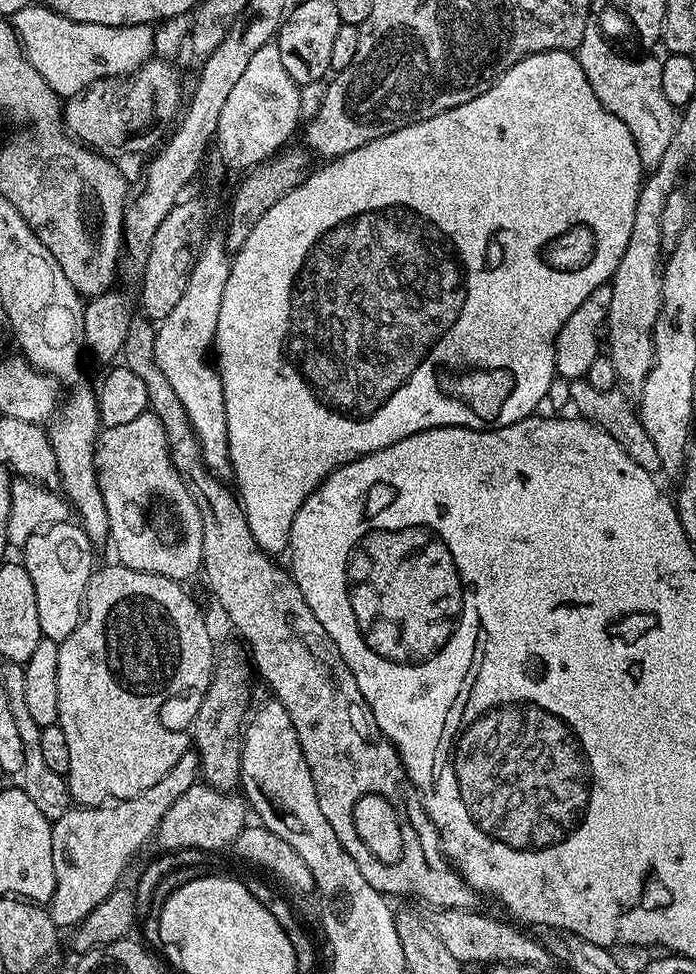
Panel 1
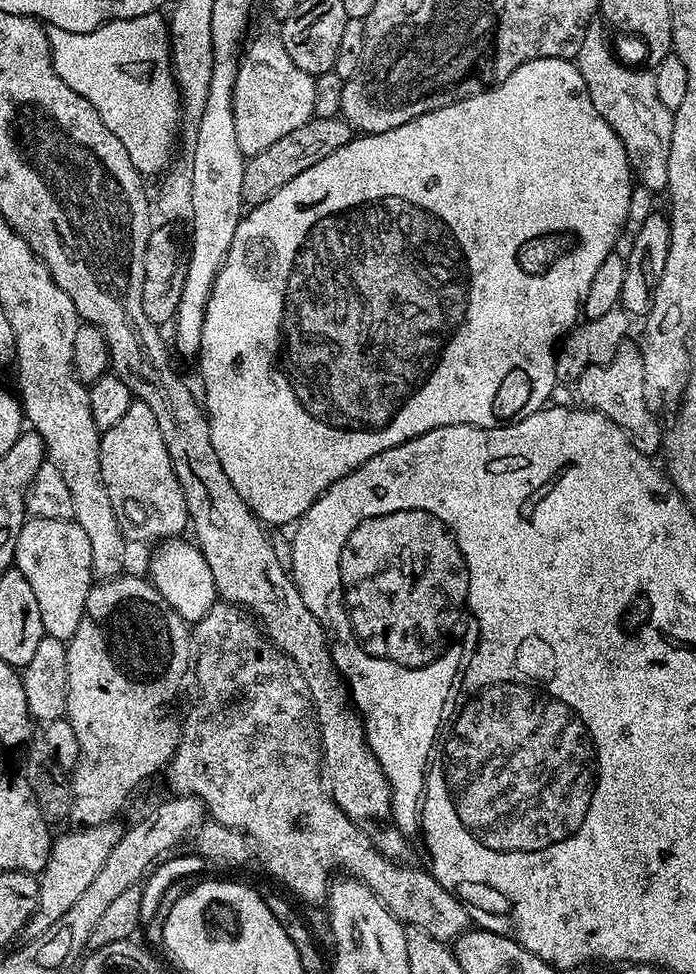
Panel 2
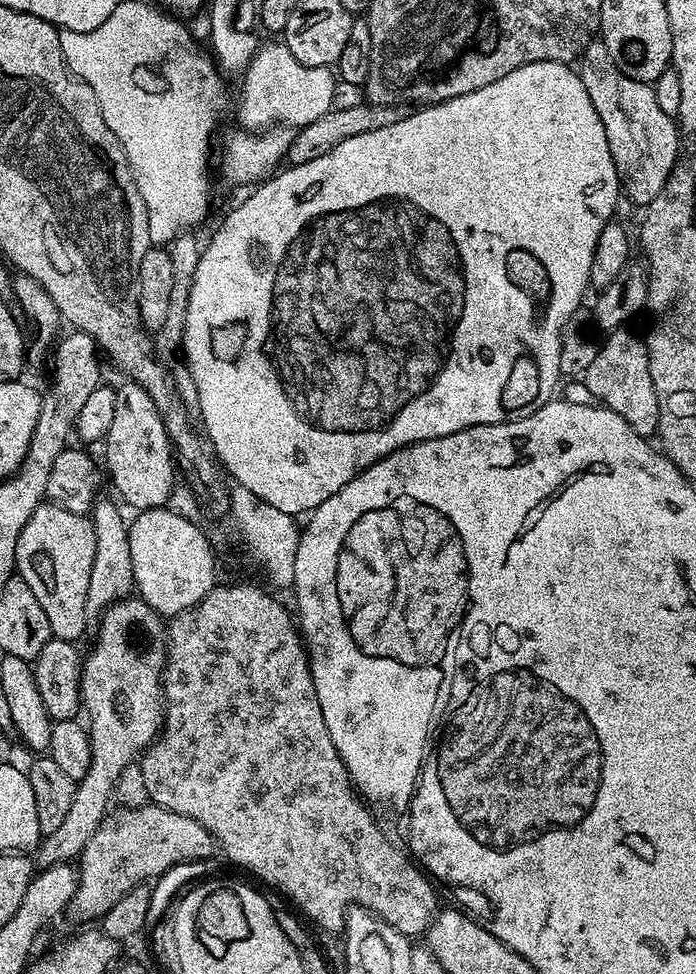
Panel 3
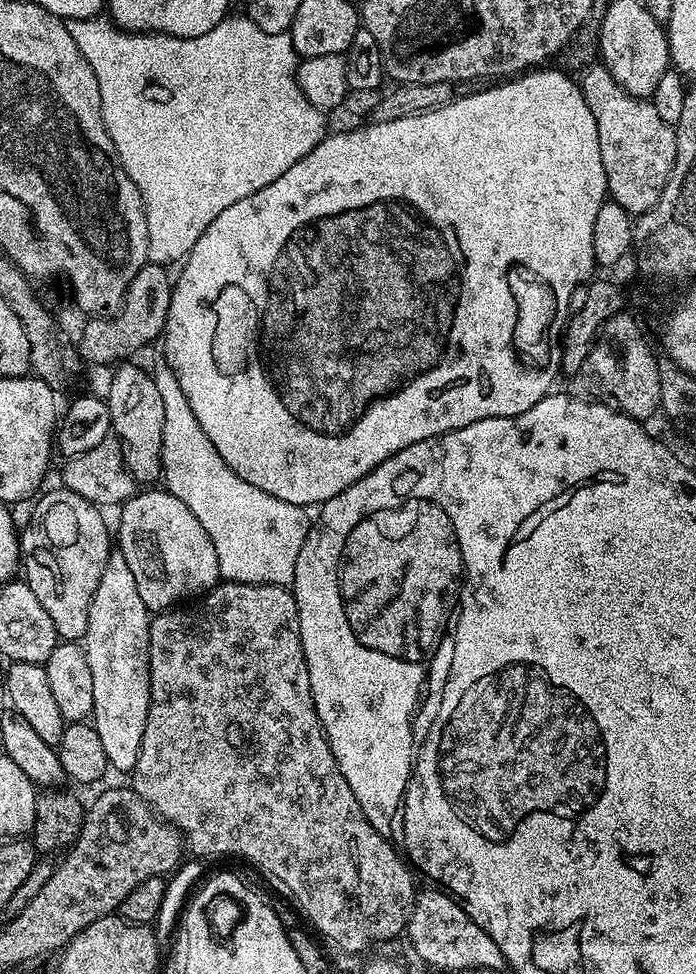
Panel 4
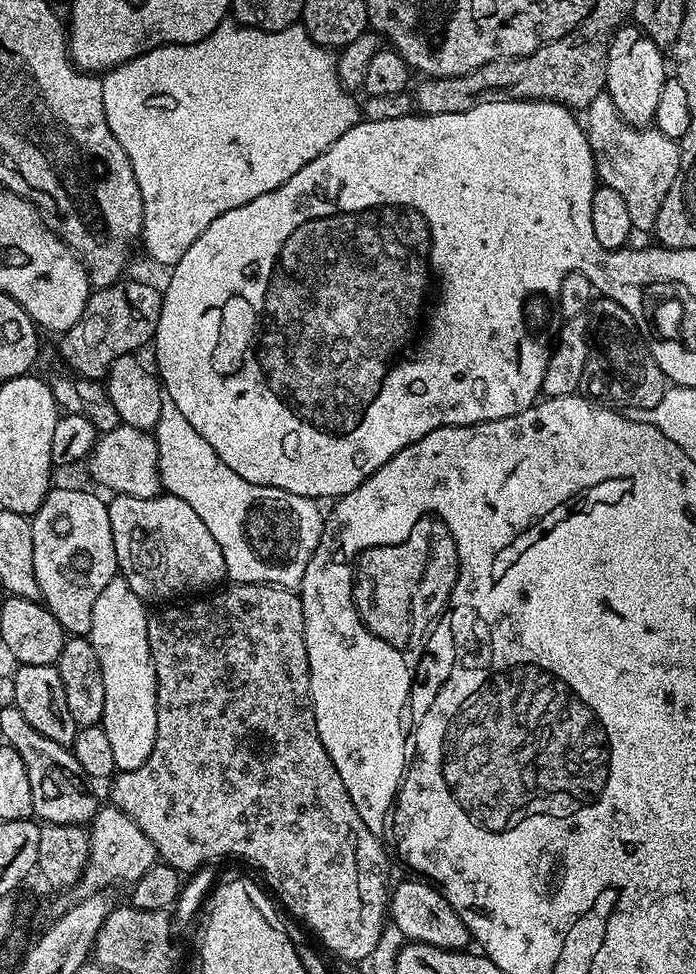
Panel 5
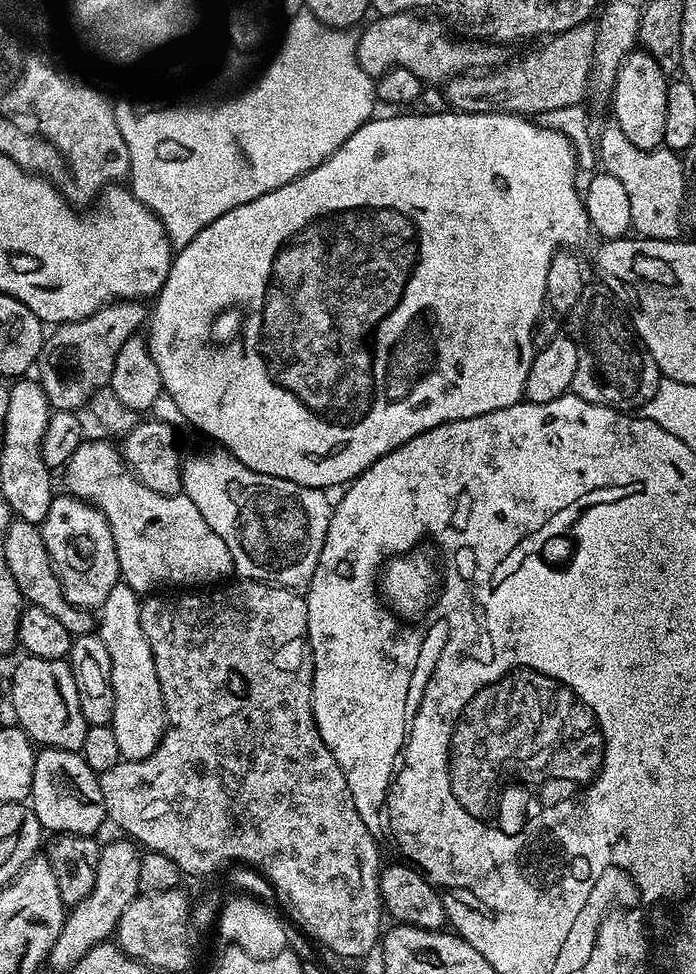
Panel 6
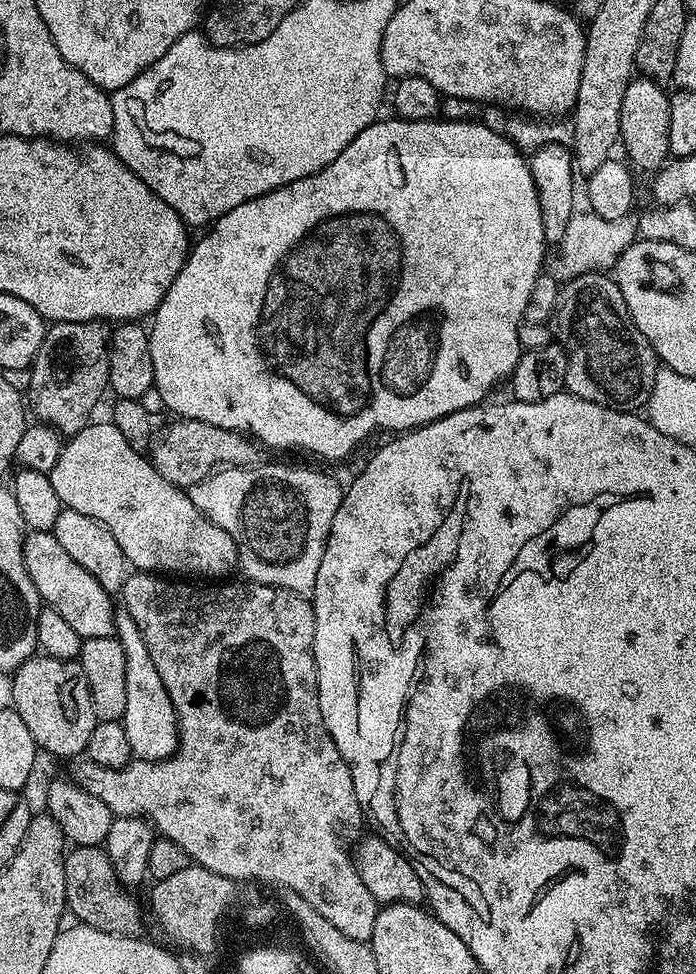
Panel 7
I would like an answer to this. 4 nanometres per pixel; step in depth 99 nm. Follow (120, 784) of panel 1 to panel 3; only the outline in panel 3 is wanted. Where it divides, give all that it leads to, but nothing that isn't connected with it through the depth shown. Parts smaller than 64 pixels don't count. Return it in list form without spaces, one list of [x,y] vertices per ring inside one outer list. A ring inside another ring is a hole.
[[[125,598],[116,604],[111,604],[103,616],[99,617],[100,629],[96,632],[96,641],[92,644],[92,653],[85,655],[80,670],[80,693],[82,708],[88,712],[86,727],[90,738],[90,770],[86,770],[84,777],[76,786],[74,802],[70,804],[70,811],[66,814],[62,826],[58,830],[47,833],[41,839],[34,852],[34,864],[37,869],[48,868],[51,864],[66,864],[75,861],[80,851],[94,838],[94,830],[104,821],[110,811],[108,803],[112,800],[112,791],[120,780],[124,768],[137,763],[138,757],[147,750],[152,741],[160,735],[164,727],[164,685],[162,677],[164,666],[168,659],[168,634],[165,617],[139,598]],[[116,703],[124,703],[124,716]]]

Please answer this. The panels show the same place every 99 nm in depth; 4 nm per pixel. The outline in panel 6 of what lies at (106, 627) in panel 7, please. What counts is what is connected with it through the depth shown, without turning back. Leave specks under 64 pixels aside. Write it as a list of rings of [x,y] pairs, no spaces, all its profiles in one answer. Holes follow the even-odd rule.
[[[19,518],[13,519],[12,524],[8,527],[4,549],[6,550],[6,562],[10,566],[10,574],[16,579],[18,590],[31,607],[46,610],[46,614],[54,614],[54,618],[58,618],[58,622],[62,622],[62,626],[66,626],[66,630],[72,633],[73,637],[87,636],[93,631],[93,613],[83,608],[75,608],[69,602],[37,525]]]

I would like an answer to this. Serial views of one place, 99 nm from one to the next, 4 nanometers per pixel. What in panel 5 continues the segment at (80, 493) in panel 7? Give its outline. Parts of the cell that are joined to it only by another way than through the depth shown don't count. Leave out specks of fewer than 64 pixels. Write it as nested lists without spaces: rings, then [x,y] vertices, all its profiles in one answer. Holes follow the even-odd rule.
[[[116,494],[111,499],[108,513],[114,534],[116,566],[140,600],[172,602],[203,593],[225,579],[222,550],[218,542],[214,542],[214,534],[206,530],[206,522],[202,522],[182,498],[165,495],[147,500]]]

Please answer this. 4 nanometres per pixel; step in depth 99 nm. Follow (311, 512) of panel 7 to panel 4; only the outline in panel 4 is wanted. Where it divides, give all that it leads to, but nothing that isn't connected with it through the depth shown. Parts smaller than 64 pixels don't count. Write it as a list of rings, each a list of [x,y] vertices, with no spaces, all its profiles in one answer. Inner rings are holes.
[[[156,364],[154,386],[160,384],[158,394],[162,394],[162,454],[160,455],[160,471],[163,487],[174,494],[202,522],[202,530],[210,534],[210,542],[214,542],[214,554],[218,554],[218,566],[221,577],[234,584],[279,584],[291,585],[294,578],[294,566],[298,562],[298,554],[310,534],[310,516],[303,507],[290,502],[282,502],[282,498],[274,498],[274,494],[266,494],[266,490],[258,490],[258,486],[250,486],[214,450],[214,442],[206,438],[206,430],[198,426],[198,418],[194,418],[194,410],[190,410],[190,402],[186,402],[186,394],[182,394],[182,386],[178,386],[178,378],[168,364]]]

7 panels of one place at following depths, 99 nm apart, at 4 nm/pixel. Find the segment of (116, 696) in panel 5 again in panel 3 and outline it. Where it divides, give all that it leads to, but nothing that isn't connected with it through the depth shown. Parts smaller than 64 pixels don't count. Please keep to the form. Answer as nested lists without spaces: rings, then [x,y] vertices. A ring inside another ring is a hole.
[[[104,498],[97,499],[90,513],[92,529],[96,538],[94,566],[90,572],[90,590],[86,598],[86,614],[90,618],[104,615],[111,604],[131,597],[136,583],[134,582],[134,562],[130,562],[130,538],[128,537],[129,521]]]

